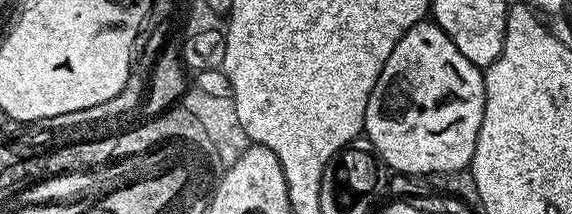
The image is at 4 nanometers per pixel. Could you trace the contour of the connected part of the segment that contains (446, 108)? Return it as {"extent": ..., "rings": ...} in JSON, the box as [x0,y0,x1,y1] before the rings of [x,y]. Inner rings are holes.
{"extent":[363,19,485,174],"rings":[[[425,19],[410,27],[410,31],[398,39],[394,51],[390,51],[390,59],[386,59],[386,67],[382,67],[382,75],[378,75],[378,83],[374,83],[374,91],[366,103],[363,136],[368,137],[367,144],[376,156],[397,174],[456,173],[467,170],[472,164],[485,103],[481,66],[466,59],[450,35],[435,21]]]}

